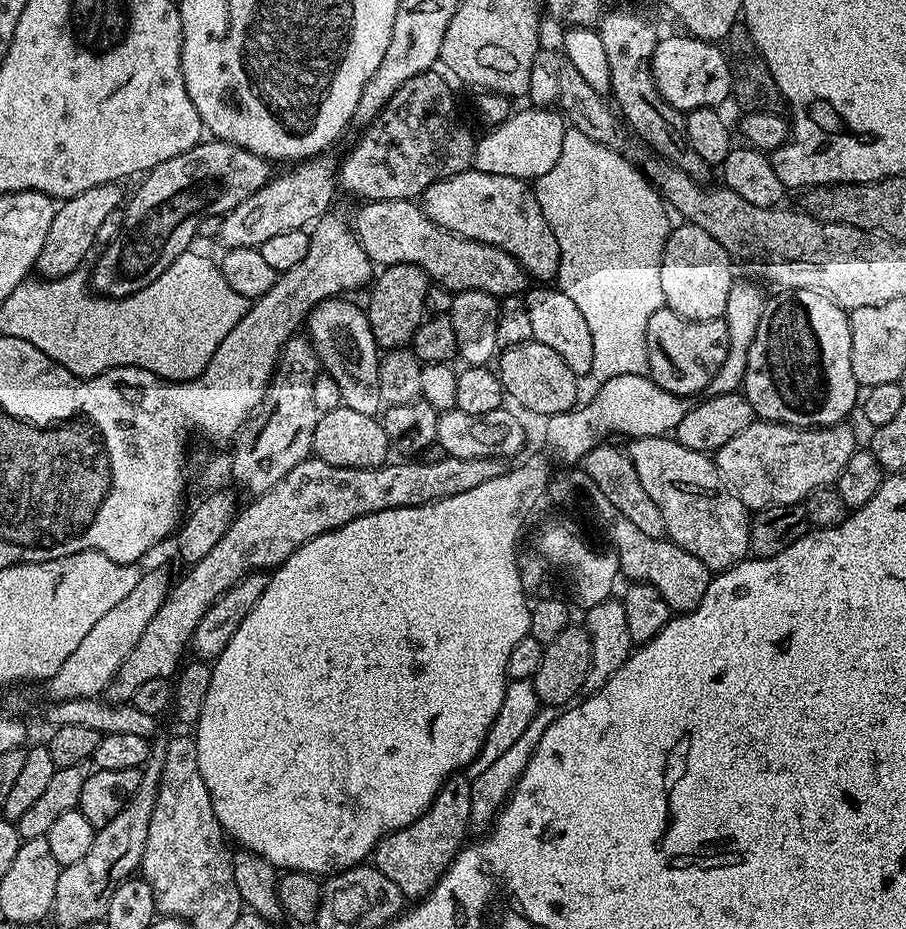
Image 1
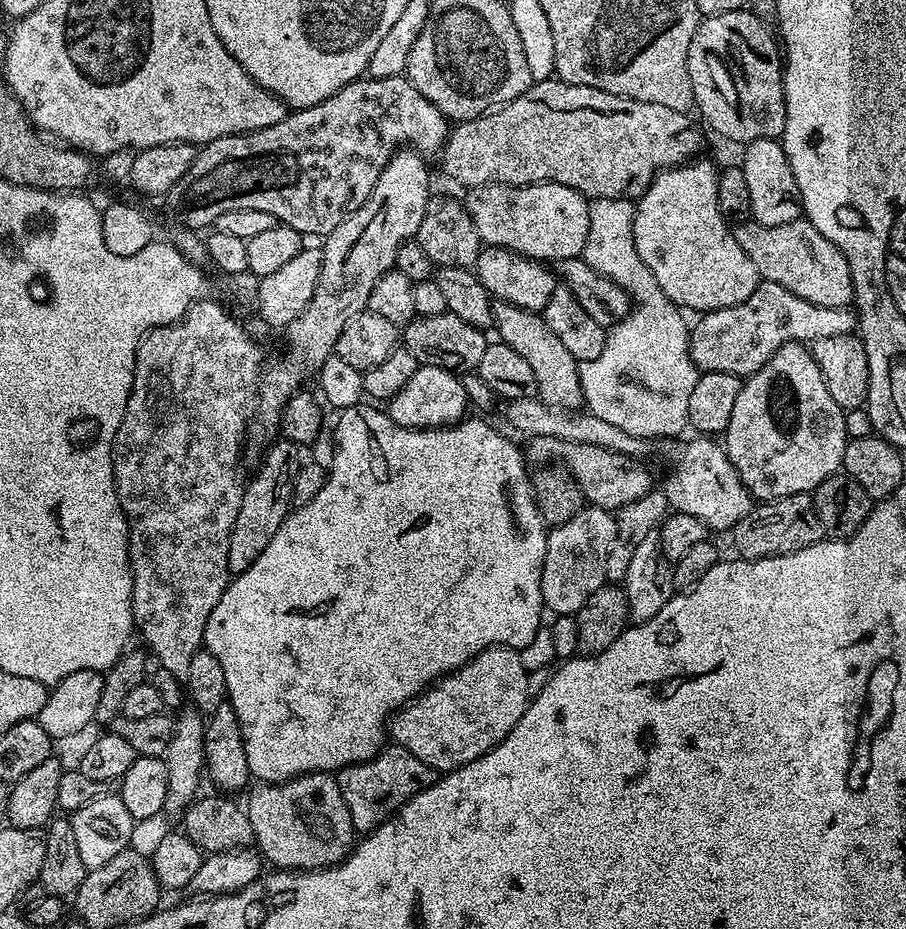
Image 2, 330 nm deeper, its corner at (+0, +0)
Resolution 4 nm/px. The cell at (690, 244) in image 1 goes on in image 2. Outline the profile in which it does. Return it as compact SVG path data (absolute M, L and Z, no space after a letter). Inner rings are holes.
M693 159L687 164L681 164L678 168L668 168L664 172L653 178L652 184L644 191L643 196L635 201L634 211L632 214L632 229L634 230L634 246L638 250L638 258L642 258L642 262L646 262L646 266L650 270L650 274L654 274L654 278L658 278L658 286L662 286L662 290L666 294L666 298L670 298L676 303L676 307L681 310L689 310L693 308L696 314L705 312L713 312L719 308L729 308L730 306L738 306L742 302L746 302L746 298L750 298L750 294L754 294L754 290L762 282L758 270L754 266L754 262L750 262L750 258L746 258L746 250L742 250L742 246L738 246L736 241L736 233L725 220L722 210L718 210L718 168L712 165L708 160Z

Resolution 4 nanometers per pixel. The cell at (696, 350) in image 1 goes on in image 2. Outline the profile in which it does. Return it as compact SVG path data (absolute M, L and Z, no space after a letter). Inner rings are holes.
M769 280L763 281L738 306L719 308L713 312L705 312L699 317L697 324L693 323L688 338L688 353L697 369L701 373L721 372L722 374L734 374L741 378L753 376L763 364L784 344L798 343L808 344L818 338L830 338L838 334L849 334L857 327L856 313L851 307L831 308L830 306L814 306L798 294L786 290L786 286L778 286Z

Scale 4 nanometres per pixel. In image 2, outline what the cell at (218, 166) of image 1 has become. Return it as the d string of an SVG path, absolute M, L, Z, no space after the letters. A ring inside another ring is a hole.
M407 75L395 76L394 78L351 80L345 88L338 90L338 94L334 94L309 108L289 111L284 120L274 122L274 126L266 126L262 130L254 130L253 132L243 132L237 136L218 138L214 142L203 145L197 151L190 170L186 170L186 174L182 174L182 178L178 178L178 182L174 182L174 186L167 194L166 203L172 207L172 212L176 215L177 221L175 223L193 230L201 230L200 228L206 227L207 224L208 227L215 225L216 220L222 214L230 214L230 210L266 210L266 214L274 214L274 218L279 223L298 230L305 237L323 238L332 233L343 222L344 217L349 216L354 210L358 210L358 206L362 206L362 202L366 202L366 198L370 198L371 191L374 190L375 183L378 182L378 176L382 174L383 168L397 151L405 146L411 146L424 158L431 158L432 155L435 157L443 149L449 131L448 117L441 114L438 106L434 106L434 102L430 102L426 98L422 98L422 94L418 94L418 90L409 82Z

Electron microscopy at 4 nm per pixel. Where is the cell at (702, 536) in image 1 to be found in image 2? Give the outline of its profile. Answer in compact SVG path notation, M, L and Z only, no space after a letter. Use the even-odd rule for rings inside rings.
M493 303L492 323L494 332L497 332L499 343L518 350L521 358L530 362L534 370L534 382L536 383L536 396L545 400L550 406L559 408L579 409L584 404L582 394L582 382L580 381L580 365L562 346L562 342L550 326L546 326L543 315L530 310L522 310L522 306L510 306L509 304Z

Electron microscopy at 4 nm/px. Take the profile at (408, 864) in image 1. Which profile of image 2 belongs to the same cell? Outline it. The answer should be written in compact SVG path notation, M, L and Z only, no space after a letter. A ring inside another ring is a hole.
M385 746L374 758L340 769L335 773L335 778L357 833L371 834L381 824L388 823L388 819L396 815L406 801L419 797L420 793L427 792L430 785L437 783L438 773L436 769L426 766L426 762L414 758L414 754L406 749Z

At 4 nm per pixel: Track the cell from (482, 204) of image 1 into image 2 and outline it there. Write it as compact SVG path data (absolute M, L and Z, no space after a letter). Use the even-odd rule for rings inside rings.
M483 184L467 189L466 195L468 213L485 245L505 248L541 262L583 257L586 238L590 234L590 200L578 190L561 184Z

